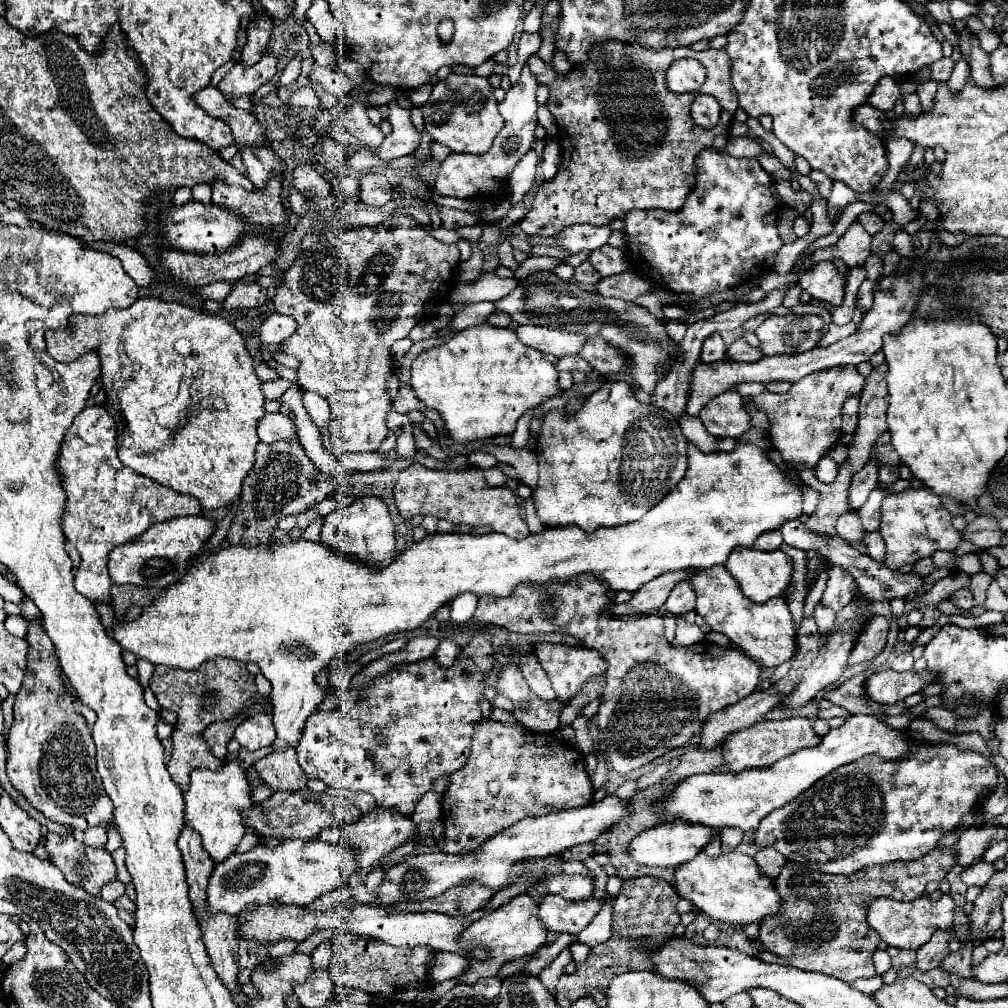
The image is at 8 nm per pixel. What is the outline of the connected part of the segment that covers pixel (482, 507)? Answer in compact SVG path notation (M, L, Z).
M413 463L403 469L393 487L393 499L401 517L411 519L413 515L435 515L451 523L465 525L487 525L495 533L503 533L511 539L529 535L527 523L521 517L517 497L509 487L489 487L483 481L483 471L473 467L467 471L431 471L421 463Z

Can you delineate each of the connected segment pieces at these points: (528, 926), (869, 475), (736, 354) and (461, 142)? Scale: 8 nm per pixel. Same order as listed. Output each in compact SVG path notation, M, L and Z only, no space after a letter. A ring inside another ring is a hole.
M519 895L519 897L511 899L507 905L487 913L477 923L473 923L461 935L461 941L479 941L479 943L489 945L489 961L471 959L471 969L465 975L461 975L459 981L465 985L473 985L481 977L495 977L505 961L533 955L545 943L547 933L549 933L547 927L543 925L543 921L539 919L539 915L535 913L535 907L537 907L537 901L531 895Z
M871 459L861 471L851 477L849 487L849 511L859 511L867 501L869 493L877 487L877 461Z
M739 339L735 341L729 349L727 349L727 355L733 359L733 361L747 361L747 363L753 363L753 361L759 361L763 357L763 351L759 347L751 347L745 339Z
M449 73L447 79L433 87L431 99L421 107L425 117L425 131L433 141L447 145L455 153L485 153L491 149L493 137L503 127L503 117L497 111L493 87L479 75Z

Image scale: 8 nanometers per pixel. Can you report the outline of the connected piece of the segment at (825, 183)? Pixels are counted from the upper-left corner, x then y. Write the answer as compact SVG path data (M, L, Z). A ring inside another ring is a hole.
M813 171L813 175L811 175L811 179L815 181L815 185L817 185L821 197L823 197L823 199L829 199L829 193L831 193L833 181L831 181L825 173L815 173L815 171Z

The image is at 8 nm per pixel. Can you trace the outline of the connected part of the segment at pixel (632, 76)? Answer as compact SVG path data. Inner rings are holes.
M607 41L605 45L593 47L593 51L591 51L591 55L589 55L589 61L587 61L581 69L571 69L571 73L569 73L567 77L557 77L557 73L553 71L553 67L547 65L547 63L543 63L537 55L527 57L525 63L529 65L529 71L535 75L537 83L549 87L549 103L547 103L547 107L549 107L549 111L551 111L551 115L555 117L555 123L557 123L557 127L559 127L559 139L561 139L561 149L563 149L563 161L561 161L561 167L559 167L555 179L545 181L545 183L539 187L539 193L535 195L535 201L533 201L533 205L531 205L531 209L529 209L529 213L527 213L527 217L519 223L521 229L523 229L527 235L555 237L563 227L579 225L579 223L609 225L613 219L623 219L631 209L663 209L663 211L677 211L677 209L681 209L683 203L685 203L685 199L687 199L687 195L691 193L691 189L693 189L693 185L695 185L695 175L697 175L695 159L697 159L697 155L701 153L701 149L725 149L725 145L727 145L727 141L729 141L729 127L731 127L733 115L735 115L735 111L737 111L737 107L739 107L739 105L737 105L737 91L733 89L733 85L731 85L731 101L729 101L731 59L729 59L729 55L725 53L725 49L707 49L707 51L701 51L701 53L699 53L699 51L693 51L691 47L689 47L689 49L681 47L681 49L659 49L659 51L653 51L653 49L641 49L641 47L637 47L637 45L625 45L625 43L619 43L619 41ZM683 57L693 57L693 59L703 61L705 69L709 71L707 81L705 81L703 87L701 87L699 91L695 91L695 93L673 93L673 91L667 89L665 73L667 73L667 69L671 67L673 61L683 59ZM701 93L715 97L717 103L721 105L721 119L719 119L719 123L717 123L713 129L697 127L697 125L693 123L693 119L691 119L691 103L693 103L695 97L701 95ZM663 141L665 141L665 165L663 165L663 157L661 157L661 163L655 165L653 159L659 159L659 153L661 153L661 151L659 151L659 145L663 145Z

